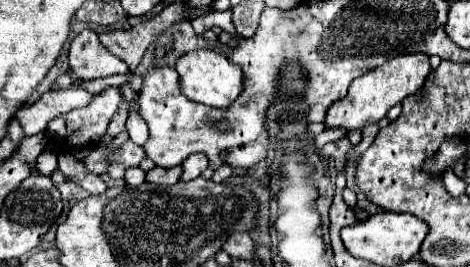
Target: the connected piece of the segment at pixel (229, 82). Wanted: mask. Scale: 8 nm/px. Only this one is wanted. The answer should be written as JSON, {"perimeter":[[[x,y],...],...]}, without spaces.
{"perimeter":[[[198,49],[182,55],[176,61],[176,71],[180,75],[180,85],[182,93],[202,105],[210,107],[230,107],[238,97],[240,91],[244,89],[244,73],[242,69],[220,51],[210,51],[210,49]]]}

